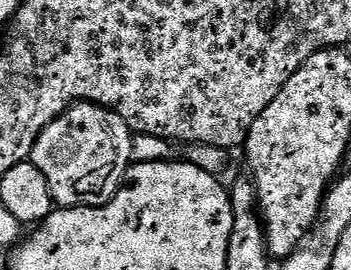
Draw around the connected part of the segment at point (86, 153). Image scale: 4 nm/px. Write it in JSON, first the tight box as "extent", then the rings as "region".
{"extent":[29,102,133,208],"region":[[[80,102],[66,108],[39,135],[29,159],[41,174],[45,174],[45,182],[49,182],[49,190],[59,208],[100,208],[111,201],[125,183],[127,170],[133,163],[132,139],[131,127],[116,112],[110,112],[100,104]]]}

